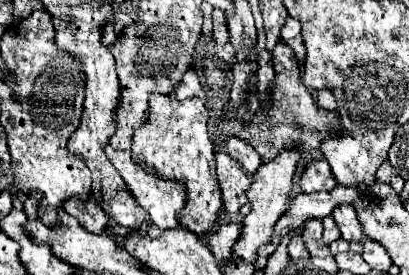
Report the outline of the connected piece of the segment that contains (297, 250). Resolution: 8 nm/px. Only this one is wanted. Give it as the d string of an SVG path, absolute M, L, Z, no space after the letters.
M294 233L294 235L292 235L290 245L288 245L288 253L290 253L290 259L308 259L308 257L310 257L300 233Z

